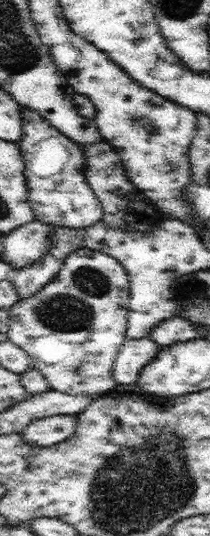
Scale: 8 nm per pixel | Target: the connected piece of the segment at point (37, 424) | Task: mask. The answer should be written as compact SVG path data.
M56 415L34 421L22 434L38 446L60 445L78 432L79 415Z

